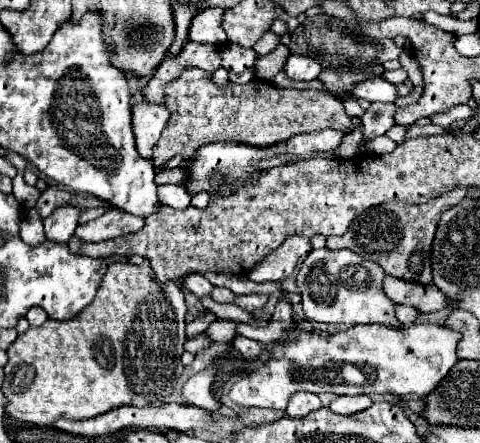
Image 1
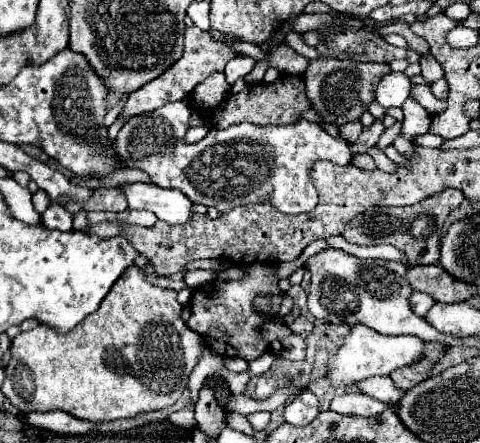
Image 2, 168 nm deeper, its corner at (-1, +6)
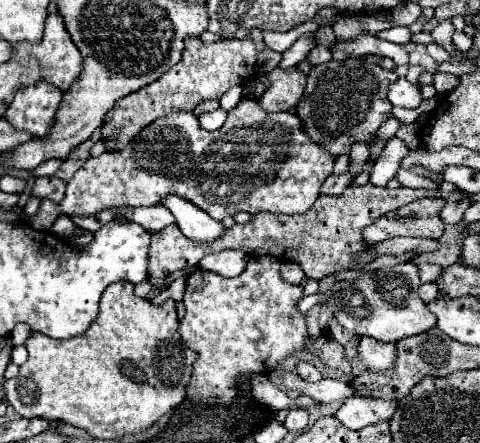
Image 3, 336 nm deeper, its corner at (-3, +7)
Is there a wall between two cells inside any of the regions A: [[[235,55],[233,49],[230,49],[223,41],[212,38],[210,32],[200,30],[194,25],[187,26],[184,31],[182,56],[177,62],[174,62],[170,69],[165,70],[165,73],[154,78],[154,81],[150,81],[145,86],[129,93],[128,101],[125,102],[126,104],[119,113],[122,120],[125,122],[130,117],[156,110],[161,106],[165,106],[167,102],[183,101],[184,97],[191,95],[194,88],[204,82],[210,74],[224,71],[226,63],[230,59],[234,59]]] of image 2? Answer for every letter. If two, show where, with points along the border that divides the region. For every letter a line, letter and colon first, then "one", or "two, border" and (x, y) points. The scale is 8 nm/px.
A: one

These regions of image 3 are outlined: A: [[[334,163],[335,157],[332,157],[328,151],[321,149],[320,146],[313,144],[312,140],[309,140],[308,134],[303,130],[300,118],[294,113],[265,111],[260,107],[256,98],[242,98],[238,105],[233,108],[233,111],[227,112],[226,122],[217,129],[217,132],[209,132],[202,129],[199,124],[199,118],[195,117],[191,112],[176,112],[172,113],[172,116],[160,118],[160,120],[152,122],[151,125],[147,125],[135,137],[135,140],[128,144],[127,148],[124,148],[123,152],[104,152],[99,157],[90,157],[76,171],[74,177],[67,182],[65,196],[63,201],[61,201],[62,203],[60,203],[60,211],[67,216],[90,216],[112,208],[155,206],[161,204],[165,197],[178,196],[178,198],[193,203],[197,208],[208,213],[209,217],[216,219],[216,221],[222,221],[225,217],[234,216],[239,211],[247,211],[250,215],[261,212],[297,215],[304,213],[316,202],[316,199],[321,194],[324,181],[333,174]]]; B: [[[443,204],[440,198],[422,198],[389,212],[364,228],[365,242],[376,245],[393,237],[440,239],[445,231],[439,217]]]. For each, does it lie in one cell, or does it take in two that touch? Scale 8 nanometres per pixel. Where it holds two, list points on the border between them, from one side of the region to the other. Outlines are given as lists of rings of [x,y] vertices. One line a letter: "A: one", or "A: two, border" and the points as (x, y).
A: one
B: one

